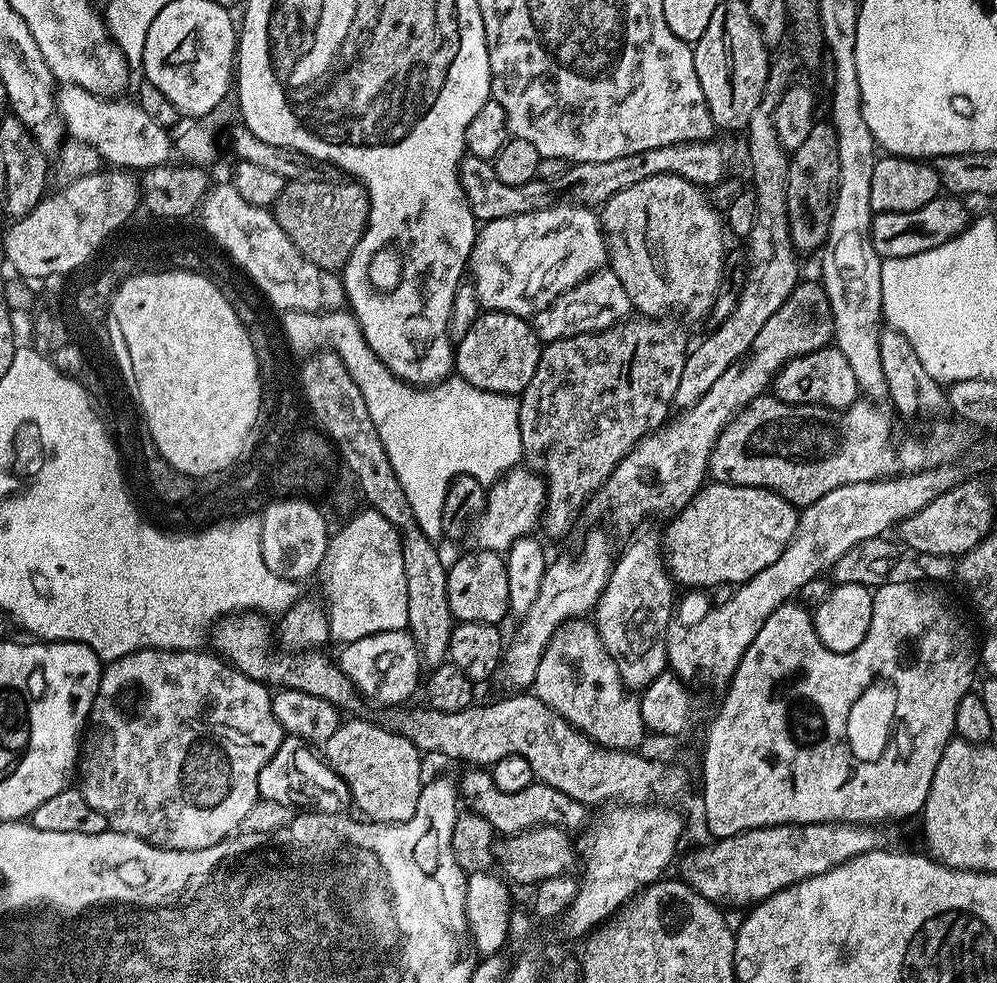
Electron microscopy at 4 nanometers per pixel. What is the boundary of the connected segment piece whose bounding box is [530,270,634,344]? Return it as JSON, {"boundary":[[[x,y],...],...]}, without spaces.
{"boundary":[[[601,270],[578,282],[578,286],[566,290],[546,310],[531,317],[530,323],[538,339],[549,344],[562,338],[580,336],[584,332],[601,332],[604,328],[613,328],[621,320],[629,319],[633,312],[630,294],[626,294],[626,286],[618,282],[618,274]]]}

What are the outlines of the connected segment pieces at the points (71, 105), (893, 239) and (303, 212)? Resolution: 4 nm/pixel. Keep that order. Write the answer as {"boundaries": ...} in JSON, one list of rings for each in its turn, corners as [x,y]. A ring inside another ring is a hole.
{"boundaries":[[[[68,84],[59,87],[56,105],[64,122],[65,133],[71,139],[98,150],[107,165],[136,172],[167,165],[176,152],[171,133],[160,127],[158,122],[151,121],[143,113],[139,103],[124,99],[99,97],[83,90],[77,84]]],[[[941,195],[914,211],[875,213],[871,224],[871,244],[882,260],[913,257],[936,249],[962,233],[970,223],[970,215],[959,197]]],[[[289,180],[285,183],[282,194],[276,199],[274,215],[282,226],[284,233],[294,242],[294,246],[304,257],[320,268],[329,270],[343,269],[344,263],[354,254],[354,246],[362,238],[362,234],[368,228],[368,191],[359,182],[298,182]]]]}

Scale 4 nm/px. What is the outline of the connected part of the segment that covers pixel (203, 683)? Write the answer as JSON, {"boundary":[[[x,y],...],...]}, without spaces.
{"boundary":[[[143,648],[140,652],[131,652],[122,658],[111,661],[101,671],[100,682],[110,684],[108,690],[100,684],[98,694],[112,694],[118,686],[122,686],[124,676],[118,676],[120,670],[126,672],[126,678],[134,680],[144,680],[142,684],[146,686],[146,708],[132,708],[132,704],[116,700],[114,704],[100,704],[92,706],[92,716],[105,716],[109,724],[87,725],[82,737],[80,746],[80,759],[78,761],[78,787],[80,793],[108,820],[108,827],[113,832],[128,832],[132,836],[140,836],[146,842],[150,842],[156,848],[169,848],[170,850],[198,850],[202,848],[212,848],[218,842],[229,839],[233,834],[241,831],[244,820],[250,814],[250,810],[258,802],[260,791],[258,790],[258,774],[266,762],[278,750],[280,743],[284,741],[286,735],[284,727],[274,718],[272,709],[272,692],[260,681],[242,674],[231,664],[225,662],[219,655],[211,651],[193,650],[191,652],[164,652],[161,648]]]}

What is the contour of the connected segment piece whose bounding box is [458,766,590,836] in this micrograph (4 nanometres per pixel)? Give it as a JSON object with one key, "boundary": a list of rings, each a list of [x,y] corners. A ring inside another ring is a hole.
{"boundary":[[[480,766],[469,767],[467,771],[468,773],[458,780],[459,799],[468,803],[465,804],[467,811],[482,814],[482,818],[490,822],[493,833],[513,836],[516,832],[524,832],[528,828],[539,828],[541,824],[549,824],[563,828],[569,834],[576,834],[576,831],[579,833],[589,823],[589,805],[570,798],[570,794],[562,794],[562,790],[554,786],[530,782],[517,792],[503,792],[498,790],[491,771]]]}

